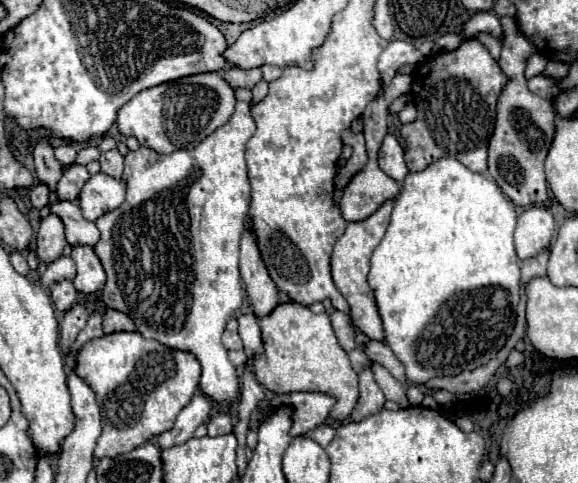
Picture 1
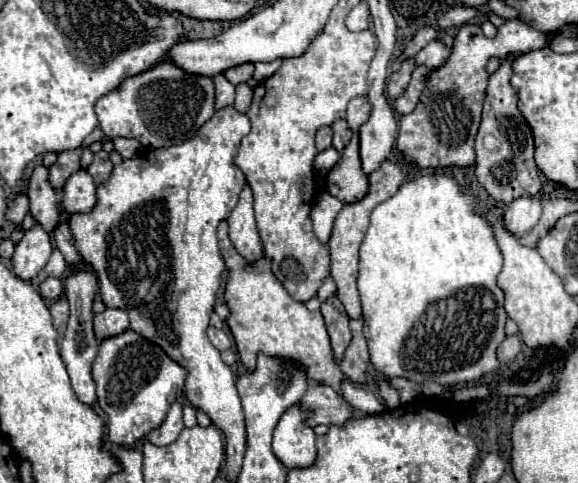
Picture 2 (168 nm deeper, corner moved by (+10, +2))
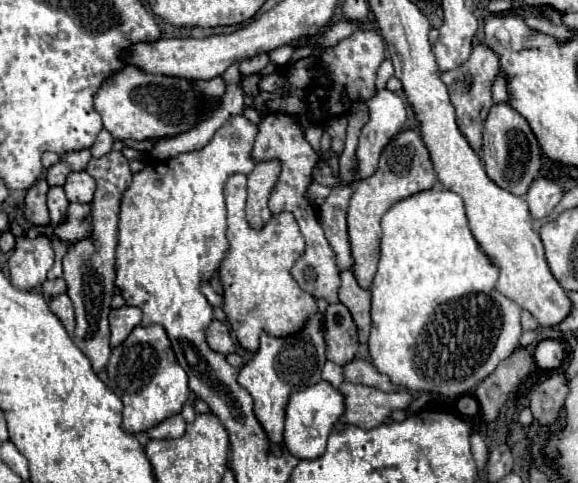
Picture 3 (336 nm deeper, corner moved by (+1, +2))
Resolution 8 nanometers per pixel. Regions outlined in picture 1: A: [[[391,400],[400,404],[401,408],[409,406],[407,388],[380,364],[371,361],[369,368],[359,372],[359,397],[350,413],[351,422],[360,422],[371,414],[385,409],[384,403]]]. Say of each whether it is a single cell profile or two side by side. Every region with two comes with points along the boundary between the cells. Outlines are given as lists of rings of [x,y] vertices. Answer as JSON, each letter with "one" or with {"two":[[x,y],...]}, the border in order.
{"A":{"two":[[370,366],[373,378],[387,400]]}}

